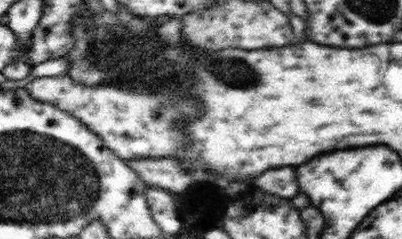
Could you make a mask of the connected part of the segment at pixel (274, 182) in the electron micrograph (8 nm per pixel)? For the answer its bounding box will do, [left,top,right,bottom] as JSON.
[247,168,299,199]

